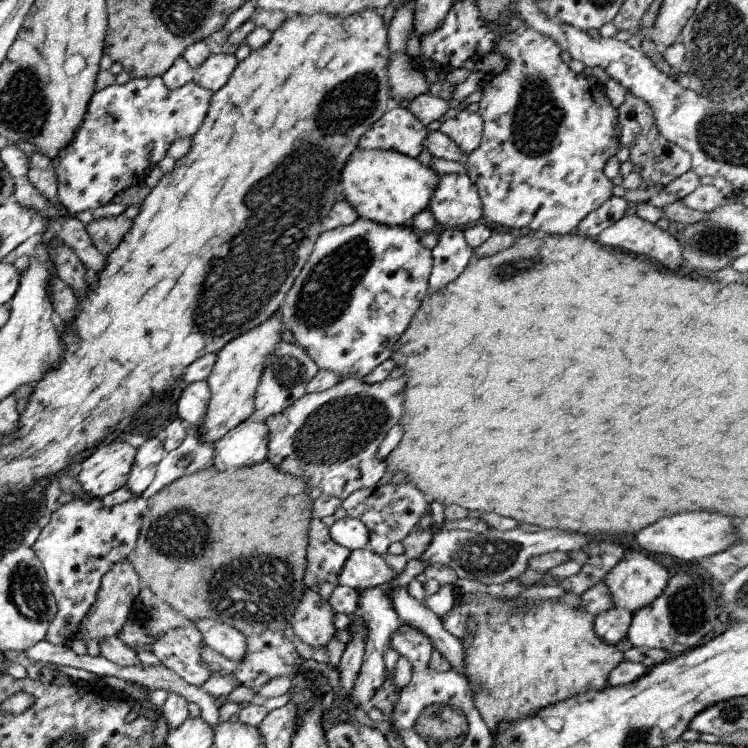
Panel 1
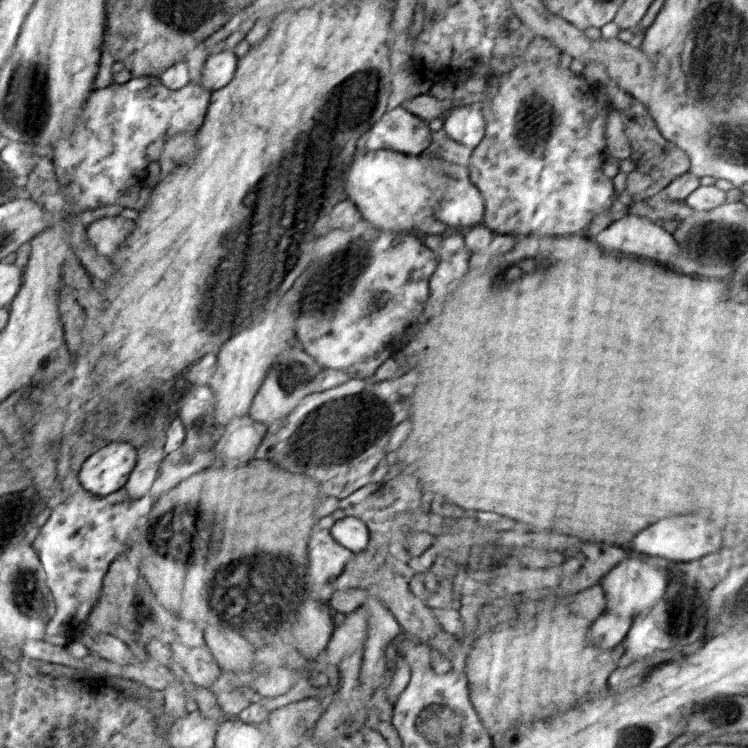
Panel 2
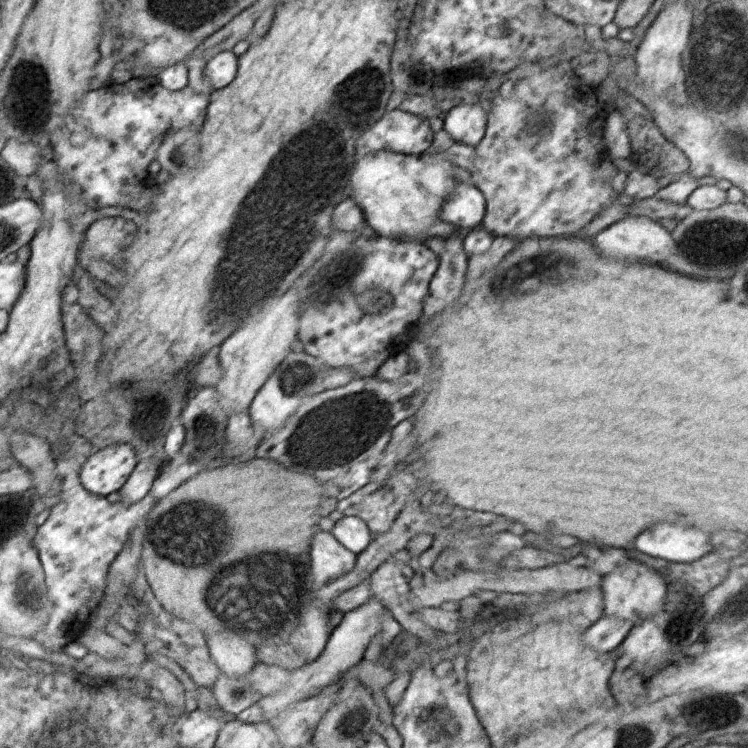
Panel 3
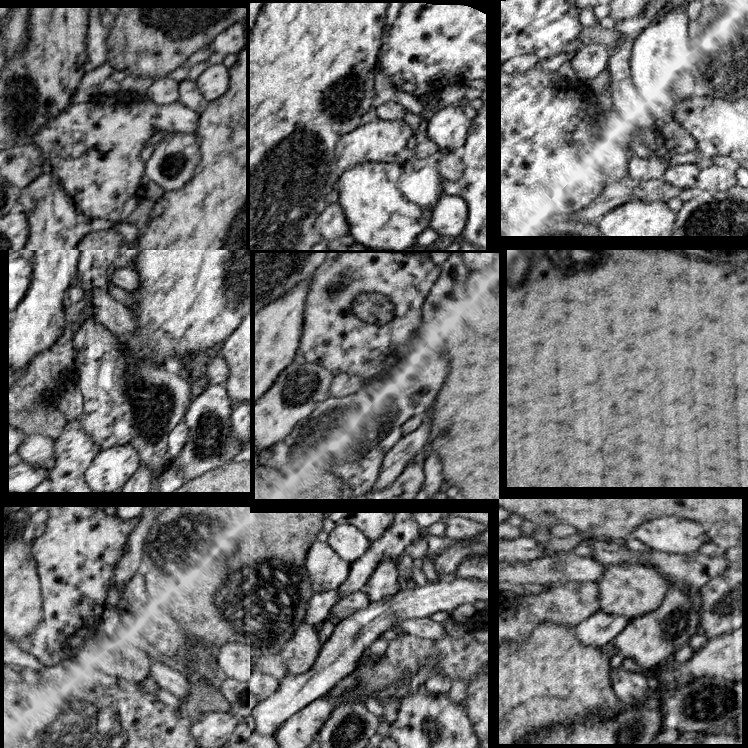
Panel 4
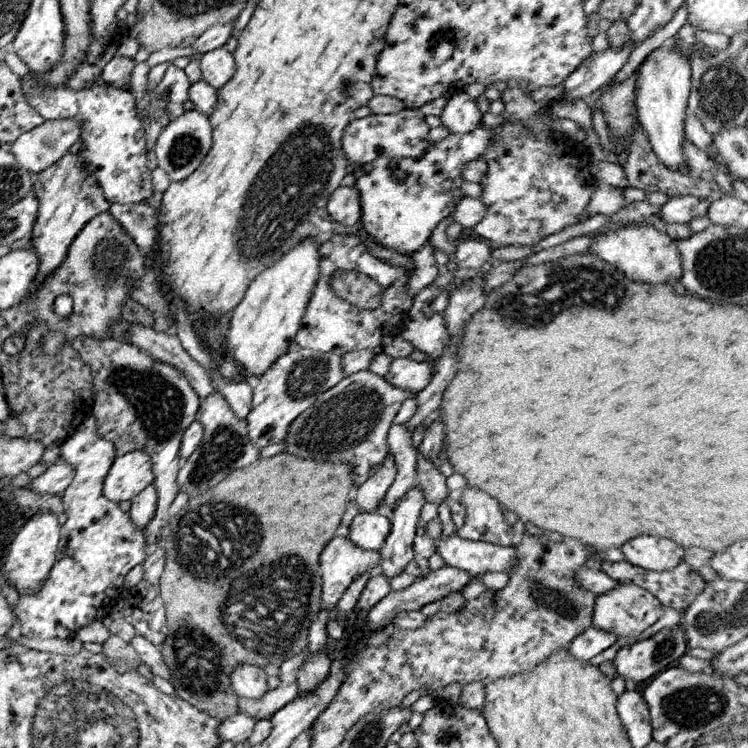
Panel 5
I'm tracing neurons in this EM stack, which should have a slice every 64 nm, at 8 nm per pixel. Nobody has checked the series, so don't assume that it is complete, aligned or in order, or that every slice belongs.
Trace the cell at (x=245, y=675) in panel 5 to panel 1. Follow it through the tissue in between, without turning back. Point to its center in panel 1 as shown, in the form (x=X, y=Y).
(x=228, y=642)

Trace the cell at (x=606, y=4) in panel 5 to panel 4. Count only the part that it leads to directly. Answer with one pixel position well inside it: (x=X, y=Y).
(x=627, y=4)

